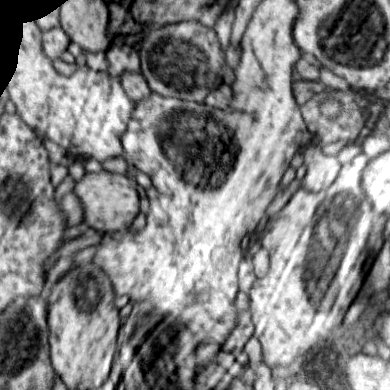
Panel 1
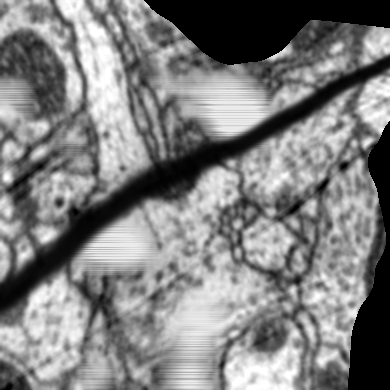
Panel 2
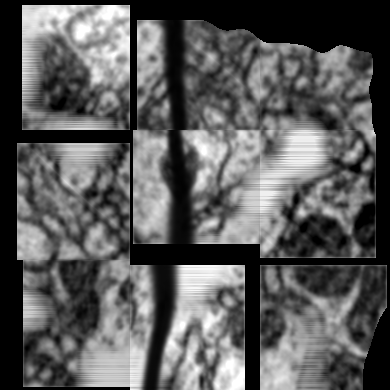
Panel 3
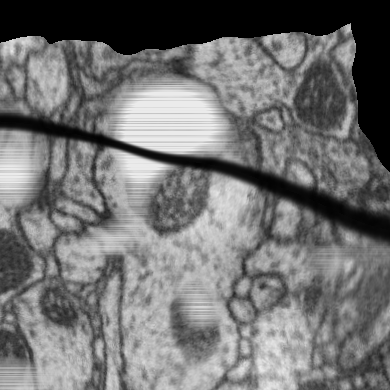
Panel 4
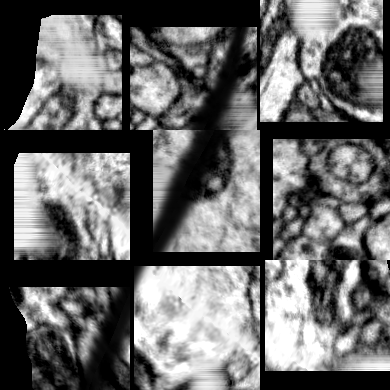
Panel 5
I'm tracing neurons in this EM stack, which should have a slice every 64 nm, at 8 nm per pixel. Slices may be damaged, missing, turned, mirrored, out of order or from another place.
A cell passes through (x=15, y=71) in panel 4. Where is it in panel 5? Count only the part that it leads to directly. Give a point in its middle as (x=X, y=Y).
(x=115, y=59)

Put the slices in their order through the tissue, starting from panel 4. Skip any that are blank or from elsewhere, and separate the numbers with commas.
4, 3, 5, 1, 2

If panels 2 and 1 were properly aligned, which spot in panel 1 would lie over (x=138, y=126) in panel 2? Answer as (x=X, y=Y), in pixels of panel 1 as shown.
(x=240, y=55)

